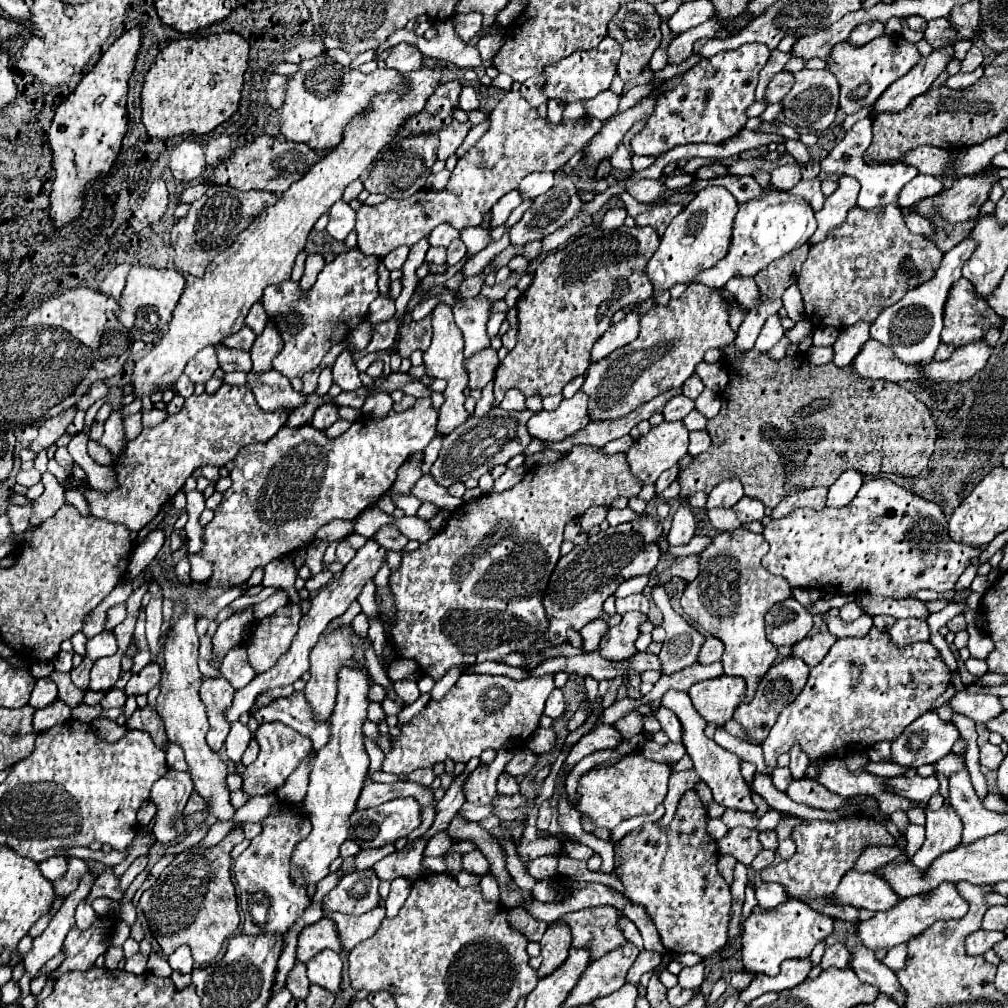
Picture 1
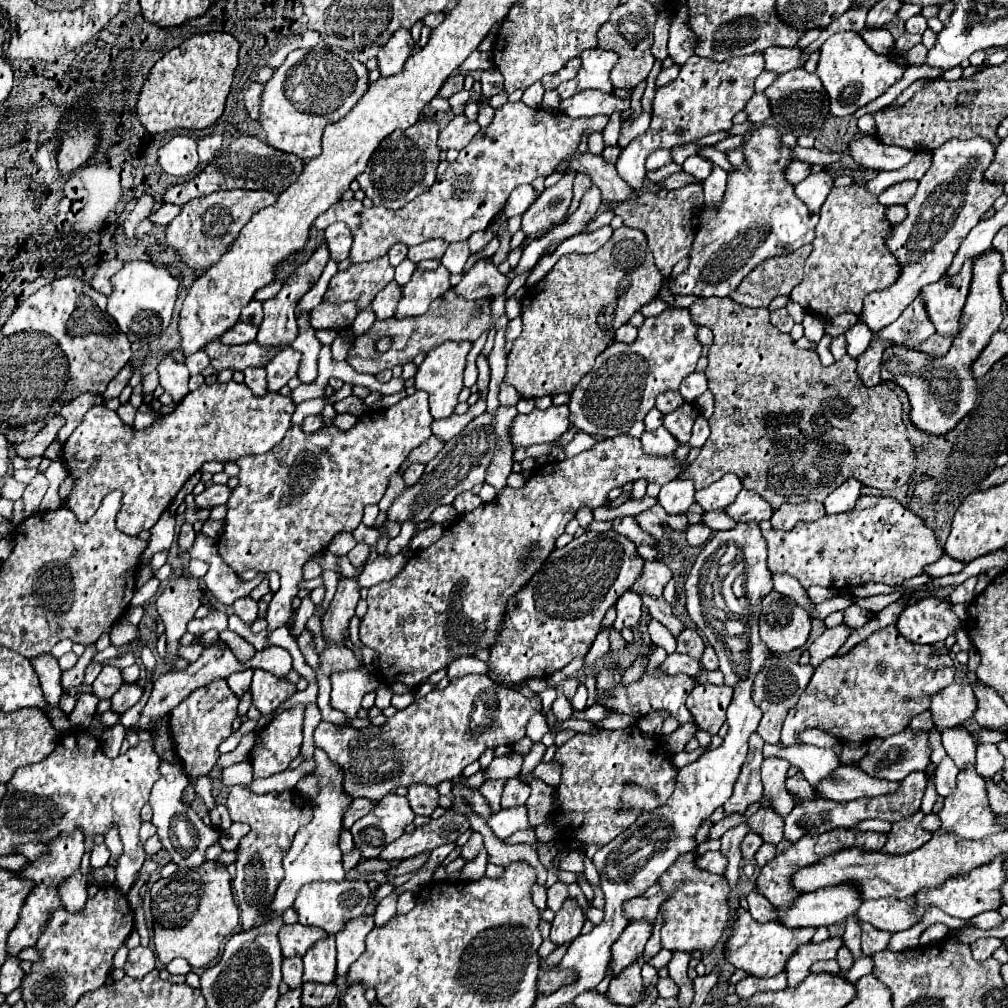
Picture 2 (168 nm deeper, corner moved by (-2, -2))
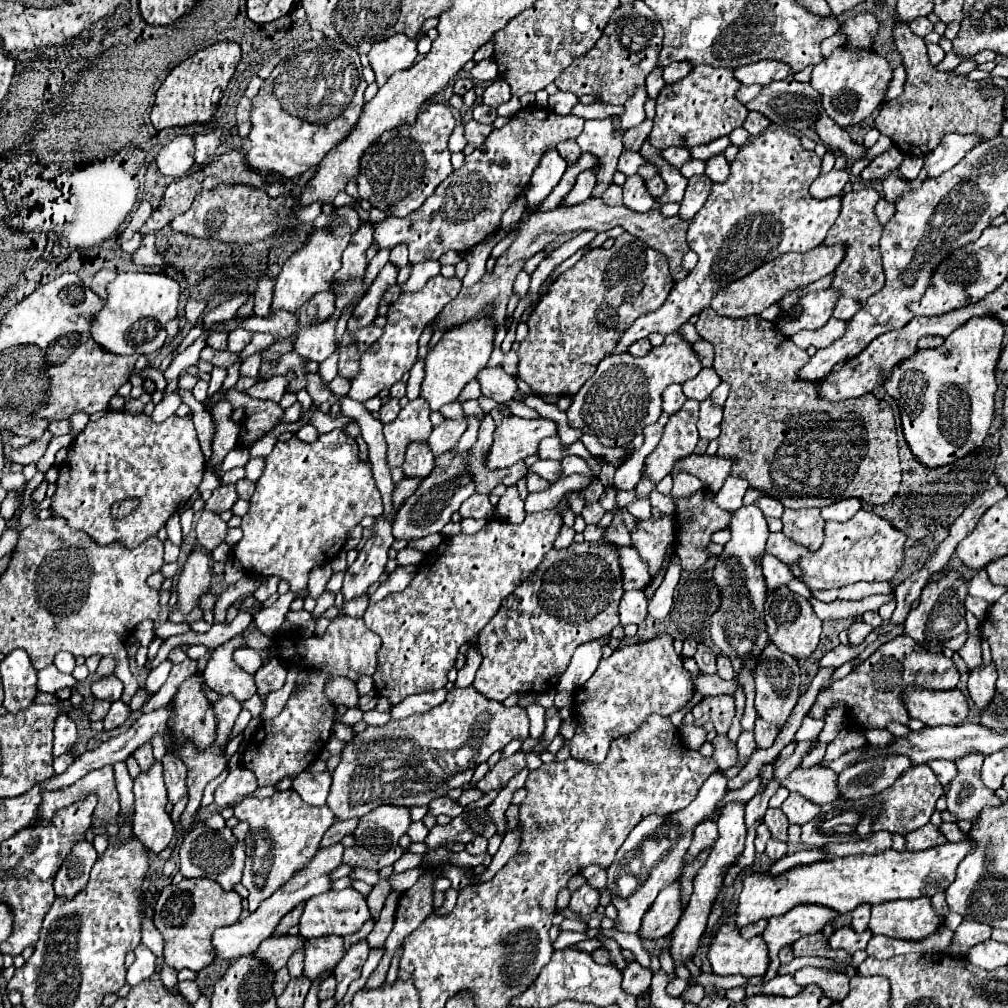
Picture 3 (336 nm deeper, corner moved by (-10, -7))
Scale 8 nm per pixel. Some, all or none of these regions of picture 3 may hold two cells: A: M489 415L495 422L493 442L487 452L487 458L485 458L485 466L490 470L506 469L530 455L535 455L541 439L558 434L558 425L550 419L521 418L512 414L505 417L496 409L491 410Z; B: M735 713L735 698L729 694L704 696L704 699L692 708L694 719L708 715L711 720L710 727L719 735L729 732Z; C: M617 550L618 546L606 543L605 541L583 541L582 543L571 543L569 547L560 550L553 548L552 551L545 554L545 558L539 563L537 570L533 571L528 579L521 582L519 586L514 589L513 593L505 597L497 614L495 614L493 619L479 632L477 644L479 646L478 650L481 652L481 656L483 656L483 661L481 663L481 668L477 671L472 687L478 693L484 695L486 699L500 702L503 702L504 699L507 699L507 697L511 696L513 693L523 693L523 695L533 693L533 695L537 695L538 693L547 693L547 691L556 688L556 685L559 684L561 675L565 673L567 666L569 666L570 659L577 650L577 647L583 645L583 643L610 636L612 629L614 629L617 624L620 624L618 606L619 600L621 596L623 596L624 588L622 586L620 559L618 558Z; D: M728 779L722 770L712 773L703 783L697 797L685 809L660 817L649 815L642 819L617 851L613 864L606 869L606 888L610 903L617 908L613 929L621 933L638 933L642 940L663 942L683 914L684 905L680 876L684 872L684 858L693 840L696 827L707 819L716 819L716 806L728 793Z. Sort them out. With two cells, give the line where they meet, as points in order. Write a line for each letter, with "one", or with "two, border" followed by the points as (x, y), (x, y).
A: one
B: one
C: one
D: two, border (678, 879), (667, 885), (653, 900), (642, 917), (638, 932)

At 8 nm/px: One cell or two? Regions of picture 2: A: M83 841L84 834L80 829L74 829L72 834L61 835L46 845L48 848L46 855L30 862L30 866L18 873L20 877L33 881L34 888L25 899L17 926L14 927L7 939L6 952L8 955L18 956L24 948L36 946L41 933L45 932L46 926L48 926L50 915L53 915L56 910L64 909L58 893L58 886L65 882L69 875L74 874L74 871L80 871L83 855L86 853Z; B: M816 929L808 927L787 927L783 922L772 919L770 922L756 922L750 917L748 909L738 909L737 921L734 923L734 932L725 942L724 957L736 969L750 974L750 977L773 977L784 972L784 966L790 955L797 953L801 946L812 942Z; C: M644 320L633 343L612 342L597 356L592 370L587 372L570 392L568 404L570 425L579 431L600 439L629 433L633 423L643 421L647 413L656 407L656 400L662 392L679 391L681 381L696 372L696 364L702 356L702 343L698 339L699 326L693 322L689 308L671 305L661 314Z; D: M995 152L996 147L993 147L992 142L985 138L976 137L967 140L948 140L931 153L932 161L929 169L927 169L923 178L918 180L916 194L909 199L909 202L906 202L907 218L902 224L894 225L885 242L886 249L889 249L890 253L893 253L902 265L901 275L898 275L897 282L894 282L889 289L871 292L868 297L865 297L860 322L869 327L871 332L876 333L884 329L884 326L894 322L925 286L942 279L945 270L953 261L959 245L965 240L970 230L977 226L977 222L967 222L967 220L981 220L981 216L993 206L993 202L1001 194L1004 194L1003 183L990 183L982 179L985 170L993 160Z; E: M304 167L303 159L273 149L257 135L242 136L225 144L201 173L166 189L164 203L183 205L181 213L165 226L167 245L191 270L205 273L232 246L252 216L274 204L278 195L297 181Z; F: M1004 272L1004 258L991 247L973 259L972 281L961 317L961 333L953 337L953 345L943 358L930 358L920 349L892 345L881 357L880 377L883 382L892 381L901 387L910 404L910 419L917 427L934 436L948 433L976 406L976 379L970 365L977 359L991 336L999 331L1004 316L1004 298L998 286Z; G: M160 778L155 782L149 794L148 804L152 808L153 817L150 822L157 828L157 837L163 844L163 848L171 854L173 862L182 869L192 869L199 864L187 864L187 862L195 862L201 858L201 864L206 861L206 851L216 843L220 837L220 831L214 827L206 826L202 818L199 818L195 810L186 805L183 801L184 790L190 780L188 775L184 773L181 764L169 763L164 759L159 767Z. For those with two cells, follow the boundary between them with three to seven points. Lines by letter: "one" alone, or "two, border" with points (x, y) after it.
A: one
B: one
C: one
D: one
E: two, border (277, 195), (266, 189), (216, 189), (206, 195), (194, 197), (183, 205)
F: one
G: one

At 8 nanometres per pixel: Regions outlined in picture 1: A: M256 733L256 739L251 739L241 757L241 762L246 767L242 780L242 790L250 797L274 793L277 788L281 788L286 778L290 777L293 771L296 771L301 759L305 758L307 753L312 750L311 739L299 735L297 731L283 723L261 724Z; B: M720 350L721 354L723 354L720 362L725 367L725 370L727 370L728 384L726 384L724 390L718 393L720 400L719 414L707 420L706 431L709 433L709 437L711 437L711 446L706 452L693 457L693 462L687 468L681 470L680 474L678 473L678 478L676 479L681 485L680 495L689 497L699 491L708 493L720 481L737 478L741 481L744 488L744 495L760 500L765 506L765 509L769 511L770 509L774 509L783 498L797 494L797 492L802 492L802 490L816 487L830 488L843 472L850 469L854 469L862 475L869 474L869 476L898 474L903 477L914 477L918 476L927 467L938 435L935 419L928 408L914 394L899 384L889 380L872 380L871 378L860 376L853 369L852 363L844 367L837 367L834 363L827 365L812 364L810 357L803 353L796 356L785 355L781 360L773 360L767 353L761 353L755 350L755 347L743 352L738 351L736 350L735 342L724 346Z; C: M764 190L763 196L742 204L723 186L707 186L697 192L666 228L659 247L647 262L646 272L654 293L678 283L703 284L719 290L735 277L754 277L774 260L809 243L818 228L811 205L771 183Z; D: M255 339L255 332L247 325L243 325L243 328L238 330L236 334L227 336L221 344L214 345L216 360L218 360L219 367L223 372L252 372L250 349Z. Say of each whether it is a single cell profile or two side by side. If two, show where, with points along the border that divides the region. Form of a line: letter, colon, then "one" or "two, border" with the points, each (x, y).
A: two, border (256, 739), (255, 741), (259, 748), (258, 754), (250, 764), (245, 766)
B: one
C: two, border (739, 204), (732, 222), (730, 243), (727, 251), (712, 266), (703, 269), (692, 282)
D: two, border (222, 343), (227, 347), (249, 351)

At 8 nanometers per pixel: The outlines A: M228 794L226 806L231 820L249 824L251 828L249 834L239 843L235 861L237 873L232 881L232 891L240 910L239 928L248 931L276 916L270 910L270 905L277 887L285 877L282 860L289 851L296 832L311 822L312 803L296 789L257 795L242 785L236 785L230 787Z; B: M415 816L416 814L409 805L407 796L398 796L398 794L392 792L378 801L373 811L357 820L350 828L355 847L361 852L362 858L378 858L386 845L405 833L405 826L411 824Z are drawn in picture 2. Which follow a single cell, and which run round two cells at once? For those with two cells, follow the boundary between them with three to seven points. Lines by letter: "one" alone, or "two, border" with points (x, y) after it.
A: one
B: one

